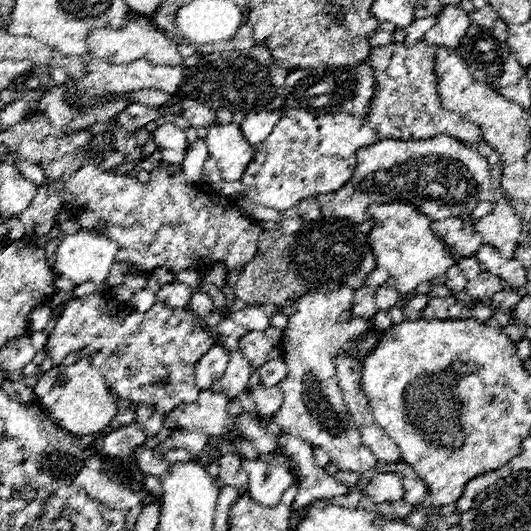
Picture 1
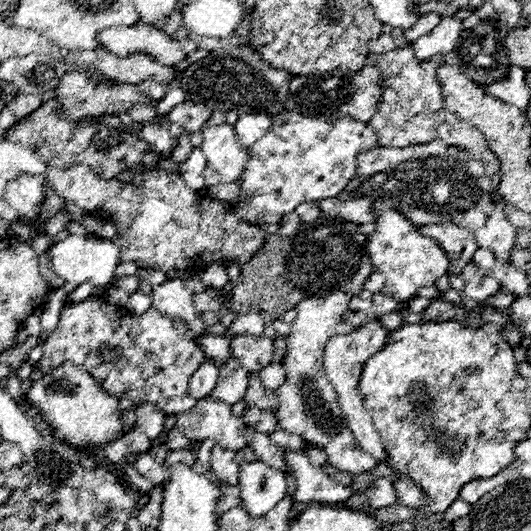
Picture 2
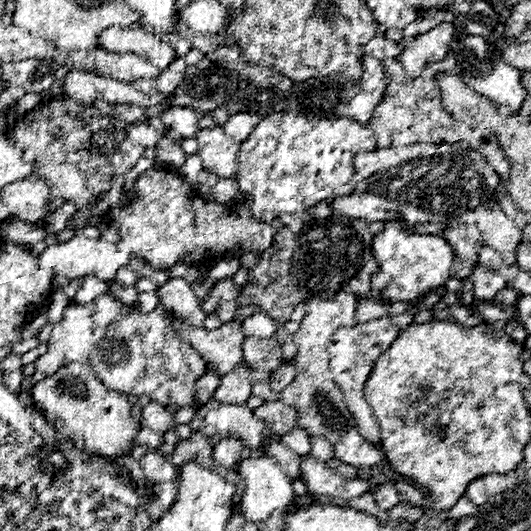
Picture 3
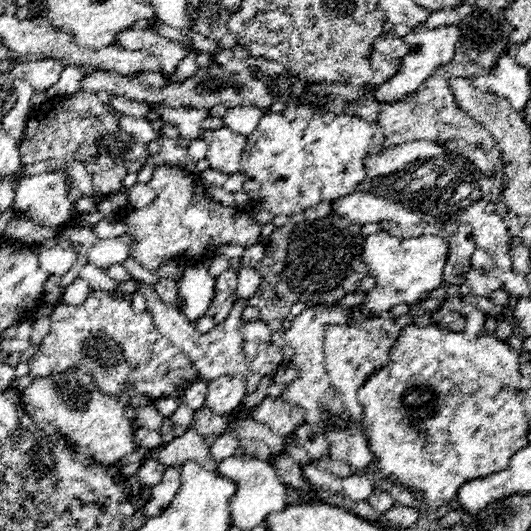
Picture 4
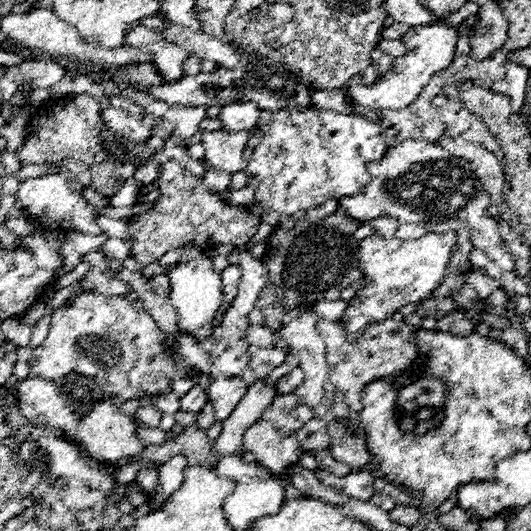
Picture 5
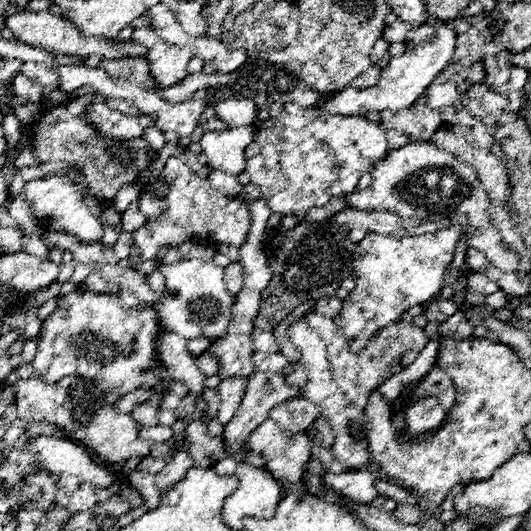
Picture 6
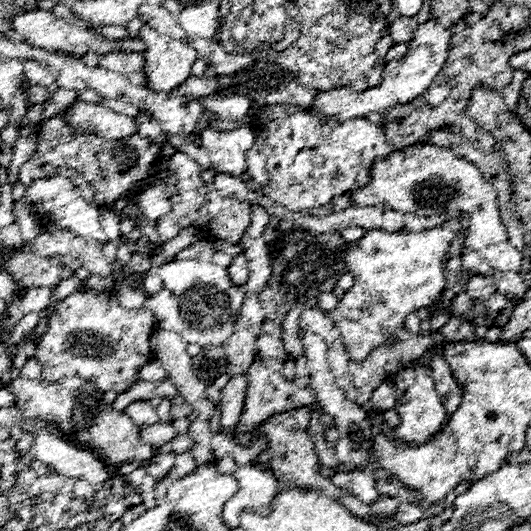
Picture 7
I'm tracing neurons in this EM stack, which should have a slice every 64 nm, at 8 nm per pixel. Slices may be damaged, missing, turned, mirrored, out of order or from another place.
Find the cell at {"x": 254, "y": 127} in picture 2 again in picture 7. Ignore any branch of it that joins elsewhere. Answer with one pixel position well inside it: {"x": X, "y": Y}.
{"x": 232, "y": 108}

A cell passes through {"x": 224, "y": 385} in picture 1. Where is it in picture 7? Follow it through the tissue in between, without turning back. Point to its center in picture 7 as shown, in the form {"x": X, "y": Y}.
{"x": 233, "y": 395}

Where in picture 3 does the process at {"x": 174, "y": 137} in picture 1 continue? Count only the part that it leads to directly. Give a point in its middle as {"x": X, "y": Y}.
{"x": 146, "y": 137}

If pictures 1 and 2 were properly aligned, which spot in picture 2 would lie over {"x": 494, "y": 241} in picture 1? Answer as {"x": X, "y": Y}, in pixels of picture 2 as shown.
{"x": 490, "y": 245}

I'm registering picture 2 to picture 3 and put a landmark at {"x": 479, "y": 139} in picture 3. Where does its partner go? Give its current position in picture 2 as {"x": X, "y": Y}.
{"x": 473, "y": 141}

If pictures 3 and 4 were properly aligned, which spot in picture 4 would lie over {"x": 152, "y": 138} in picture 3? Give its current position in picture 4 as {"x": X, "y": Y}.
{"x": 158, "y": 136}

